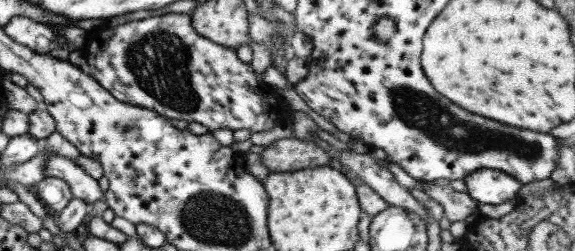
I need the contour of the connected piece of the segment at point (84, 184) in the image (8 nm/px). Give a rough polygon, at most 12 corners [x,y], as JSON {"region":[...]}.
{"region":[[42,154],[44,175],[68,184],[72,198],[90,207],[102,199],[97,179],[74,160]]}

